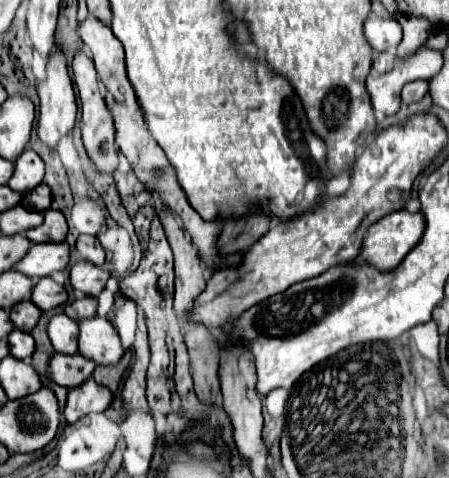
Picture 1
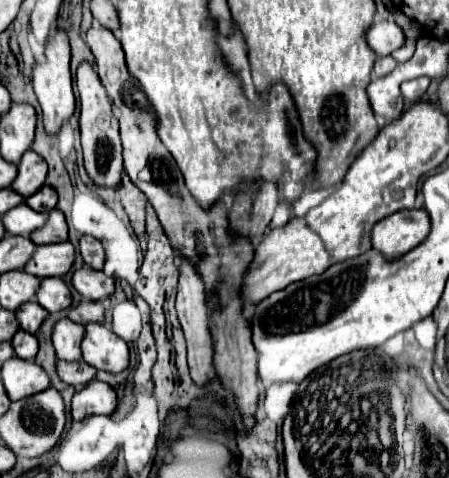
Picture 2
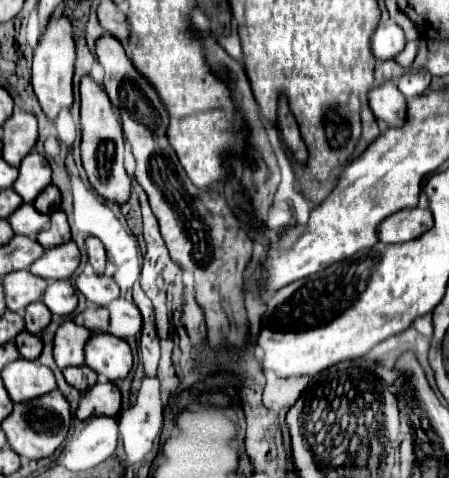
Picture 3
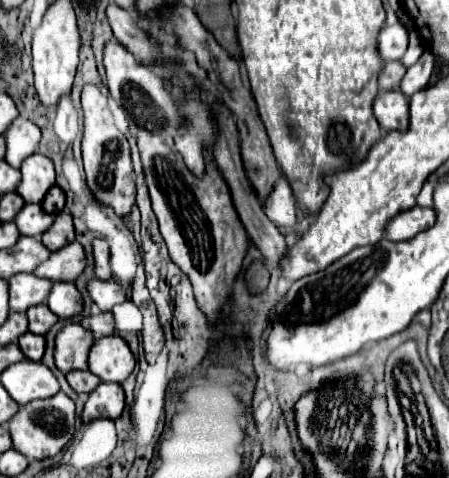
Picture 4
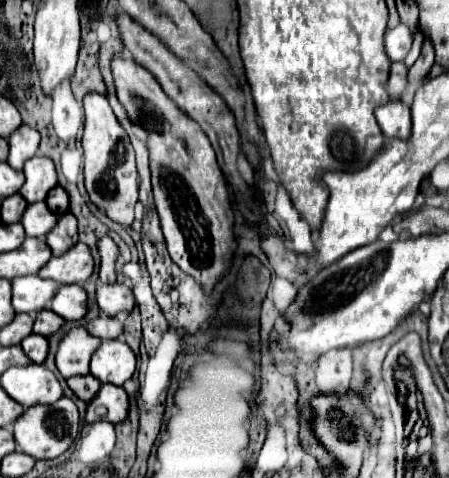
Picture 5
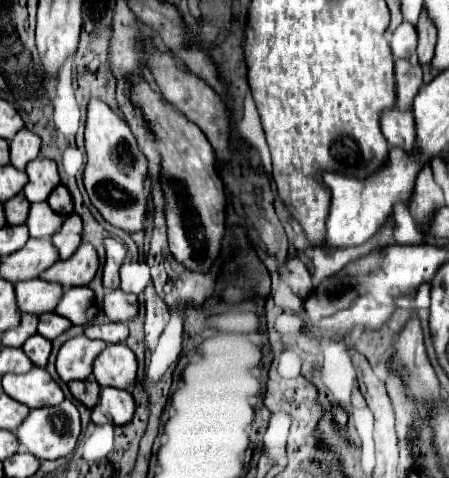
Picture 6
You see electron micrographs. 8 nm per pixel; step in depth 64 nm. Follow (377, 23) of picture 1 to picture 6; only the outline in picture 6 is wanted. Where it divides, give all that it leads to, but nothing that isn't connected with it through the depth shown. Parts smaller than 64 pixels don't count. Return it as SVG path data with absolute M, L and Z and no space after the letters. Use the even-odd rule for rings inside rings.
M402 22L390 36L390 48L394 58L408 58L416 50L416 30L408 22Z

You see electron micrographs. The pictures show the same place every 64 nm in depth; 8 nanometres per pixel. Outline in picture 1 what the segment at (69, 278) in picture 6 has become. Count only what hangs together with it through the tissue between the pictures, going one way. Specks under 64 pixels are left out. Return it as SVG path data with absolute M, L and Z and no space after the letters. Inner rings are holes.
M66 242L30 244L26 256L14 264L14 270L30 278L42 278L52 274L54 270L64 270L68 258L70 258L70 248Z

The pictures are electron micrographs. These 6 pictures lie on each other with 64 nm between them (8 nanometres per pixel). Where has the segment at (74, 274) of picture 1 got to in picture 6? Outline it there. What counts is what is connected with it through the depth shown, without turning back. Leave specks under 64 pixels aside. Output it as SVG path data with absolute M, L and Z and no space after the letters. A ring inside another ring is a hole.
M120 288L110 290L104 294L102 310L112 322L126 322L136 316L138 312L138 296L122 292Z

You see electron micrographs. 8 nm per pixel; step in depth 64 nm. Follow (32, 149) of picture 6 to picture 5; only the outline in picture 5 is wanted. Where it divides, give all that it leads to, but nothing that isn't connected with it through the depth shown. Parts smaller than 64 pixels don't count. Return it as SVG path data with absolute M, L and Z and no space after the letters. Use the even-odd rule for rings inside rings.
M20 124L20 128L16 128L10 138L10 156L8 156L8 164L16 170L22 170L24 162L32 156L36 156L38 152L38 144L40 144L40 132L28 124Z

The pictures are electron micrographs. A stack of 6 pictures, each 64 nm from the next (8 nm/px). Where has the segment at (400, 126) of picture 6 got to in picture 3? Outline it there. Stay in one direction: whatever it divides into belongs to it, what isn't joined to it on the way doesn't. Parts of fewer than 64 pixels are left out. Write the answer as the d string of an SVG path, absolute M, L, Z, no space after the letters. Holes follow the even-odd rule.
M398 80L378 84L368 94L370 108L383 132L386 128L400 127L406 120L406 98L398 92Z

